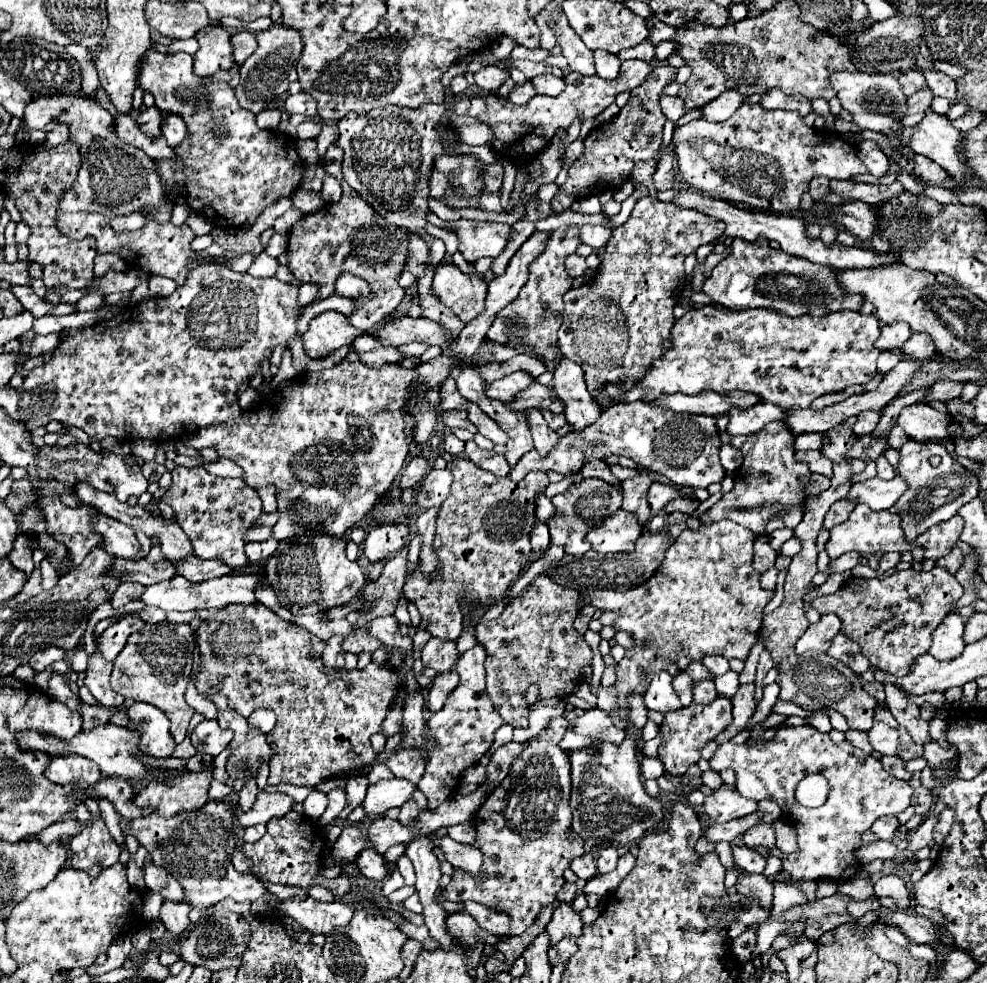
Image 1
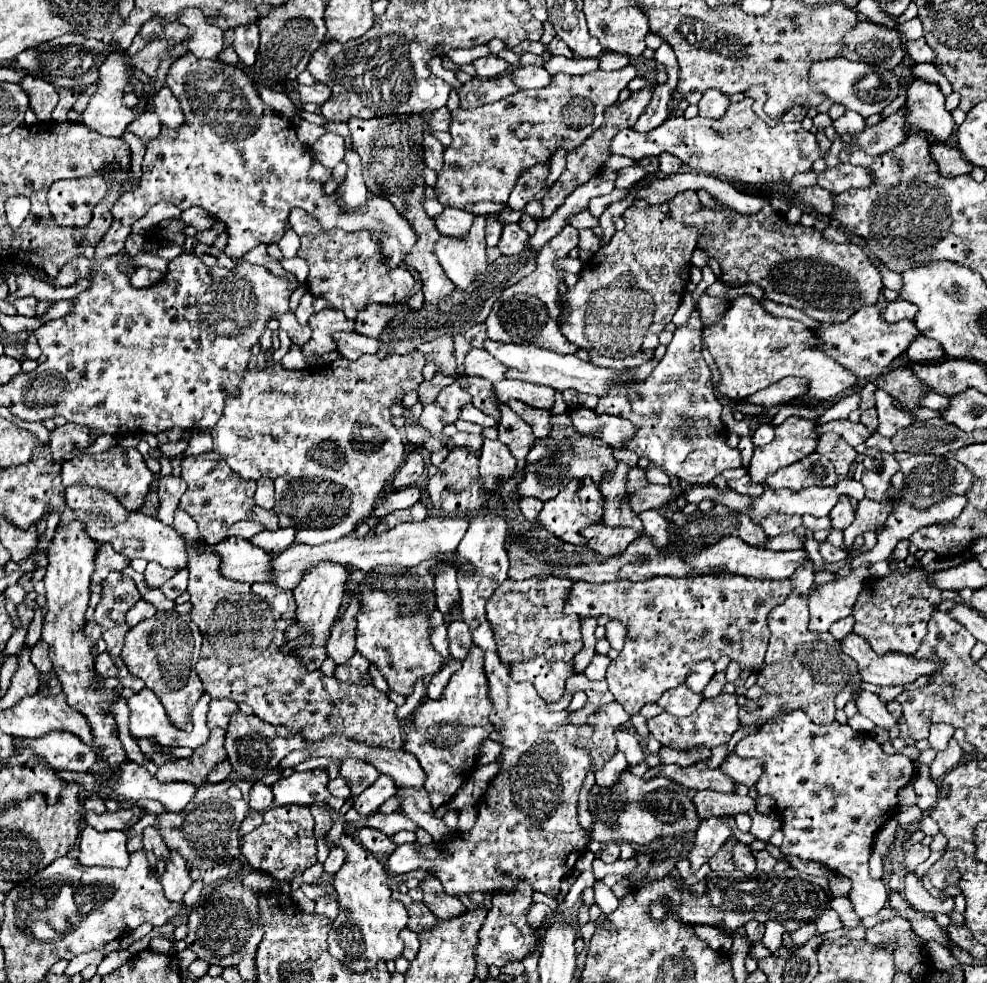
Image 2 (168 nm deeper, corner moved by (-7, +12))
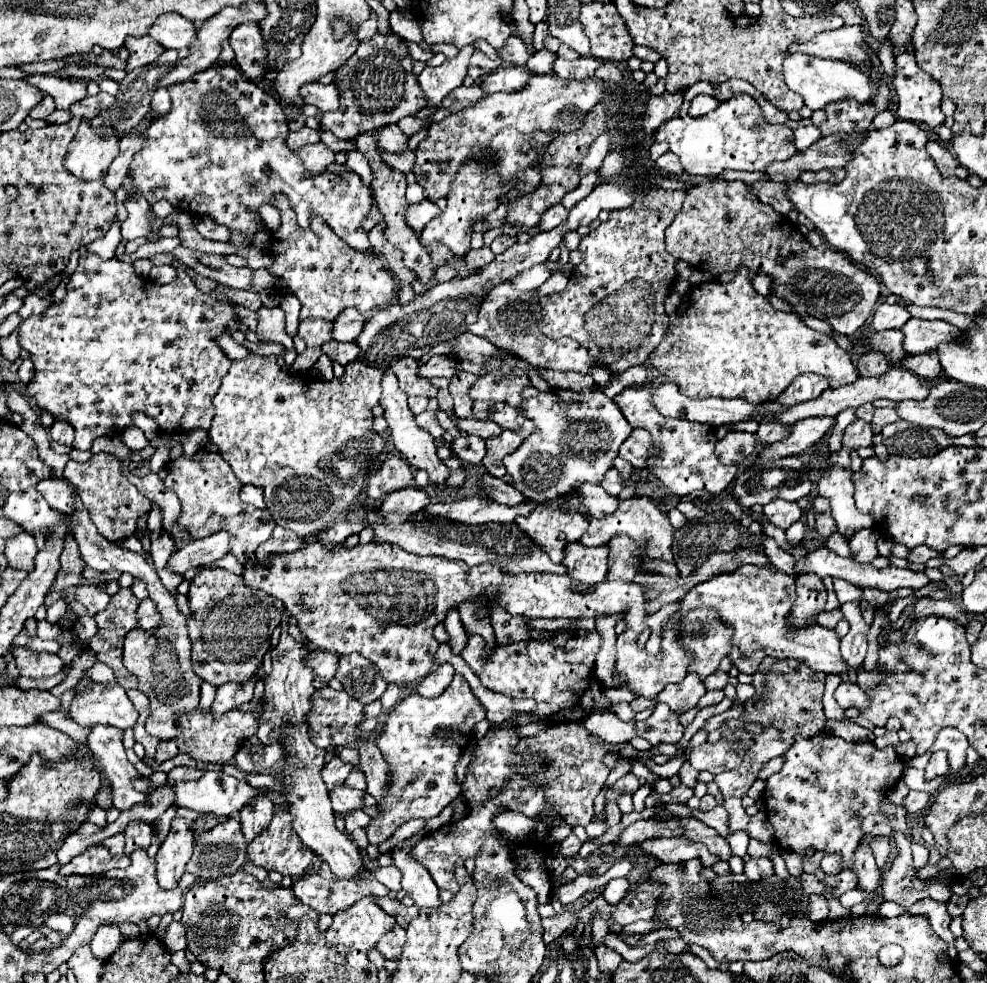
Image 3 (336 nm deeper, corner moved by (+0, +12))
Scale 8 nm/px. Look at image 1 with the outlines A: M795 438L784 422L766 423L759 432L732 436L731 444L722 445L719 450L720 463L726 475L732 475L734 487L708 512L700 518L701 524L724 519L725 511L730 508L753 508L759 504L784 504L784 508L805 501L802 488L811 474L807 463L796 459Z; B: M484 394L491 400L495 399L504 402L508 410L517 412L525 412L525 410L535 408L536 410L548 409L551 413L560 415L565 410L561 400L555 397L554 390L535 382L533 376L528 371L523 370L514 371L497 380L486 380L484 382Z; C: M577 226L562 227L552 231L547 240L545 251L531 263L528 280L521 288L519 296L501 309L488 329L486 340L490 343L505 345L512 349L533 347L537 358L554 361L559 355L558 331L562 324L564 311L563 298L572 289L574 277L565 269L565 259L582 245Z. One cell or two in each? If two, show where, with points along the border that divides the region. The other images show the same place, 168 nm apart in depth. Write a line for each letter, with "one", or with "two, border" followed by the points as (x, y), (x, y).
A: two, border (729, 444), (735, 446), (743, 456), (741, 464), (732, 474)
B: two, border (533, 379), (520, 391), (506, 404)
C: one

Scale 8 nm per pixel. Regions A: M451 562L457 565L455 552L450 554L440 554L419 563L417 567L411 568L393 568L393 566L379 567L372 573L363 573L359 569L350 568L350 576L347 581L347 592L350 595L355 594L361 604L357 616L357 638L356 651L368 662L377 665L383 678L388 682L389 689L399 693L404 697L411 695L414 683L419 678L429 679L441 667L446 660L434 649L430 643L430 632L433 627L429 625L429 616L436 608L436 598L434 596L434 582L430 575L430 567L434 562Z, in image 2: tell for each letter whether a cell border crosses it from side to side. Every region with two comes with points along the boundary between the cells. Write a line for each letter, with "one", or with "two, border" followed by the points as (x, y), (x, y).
A: one

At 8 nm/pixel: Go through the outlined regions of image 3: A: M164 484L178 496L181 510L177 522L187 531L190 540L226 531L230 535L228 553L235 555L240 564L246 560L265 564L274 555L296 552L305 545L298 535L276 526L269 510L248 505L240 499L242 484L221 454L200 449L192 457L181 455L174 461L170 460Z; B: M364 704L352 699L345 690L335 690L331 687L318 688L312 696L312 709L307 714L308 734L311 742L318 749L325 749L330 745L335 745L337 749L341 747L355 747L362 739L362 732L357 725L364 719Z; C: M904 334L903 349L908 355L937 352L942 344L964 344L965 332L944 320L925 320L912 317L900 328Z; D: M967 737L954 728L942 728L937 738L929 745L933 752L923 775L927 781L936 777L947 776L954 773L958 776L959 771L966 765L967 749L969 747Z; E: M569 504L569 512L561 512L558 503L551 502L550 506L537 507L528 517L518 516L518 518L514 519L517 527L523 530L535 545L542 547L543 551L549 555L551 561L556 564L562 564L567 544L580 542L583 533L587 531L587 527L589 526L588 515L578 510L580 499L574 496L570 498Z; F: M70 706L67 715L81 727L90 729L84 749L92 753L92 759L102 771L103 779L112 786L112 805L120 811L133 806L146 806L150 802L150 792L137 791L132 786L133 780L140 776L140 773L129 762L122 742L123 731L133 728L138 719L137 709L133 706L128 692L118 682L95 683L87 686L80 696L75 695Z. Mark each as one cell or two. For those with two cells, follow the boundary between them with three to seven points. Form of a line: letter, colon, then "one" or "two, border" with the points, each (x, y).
A: two, border (276, 526), (271, 534), (254, 550), (256, 560)
B: one
C: one
D: two, border (933, 752), (941, 749), (946, 753), (947, 771), (949, 774)
E: one
F: two, border (89, 728), (94, 724), (101, 723), (123, 730)

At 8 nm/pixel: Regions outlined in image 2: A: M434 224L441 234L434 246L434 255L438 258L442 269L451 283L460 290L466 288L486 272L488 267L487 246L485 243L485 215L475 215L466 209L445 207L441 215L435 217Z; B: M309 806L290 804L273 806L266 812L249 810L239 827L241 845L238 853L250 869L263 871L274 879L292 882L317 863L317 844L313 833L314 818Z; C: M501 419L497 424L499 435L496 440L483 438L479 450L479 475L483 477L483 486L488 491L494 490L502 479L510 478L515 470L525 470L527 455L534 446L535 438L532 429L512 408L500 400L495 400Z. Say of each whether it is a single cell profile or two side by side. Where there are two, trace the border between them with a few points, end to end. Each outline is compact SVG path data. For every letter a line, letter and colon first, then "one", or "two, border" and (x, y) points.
A: two, border (476, 216), (465, 237), (441, 236)
B: two, border (264, 812), (261, 823), (241, 836)
C: two, border (497, 439), (510, 451), (515, 459), (516, 469)

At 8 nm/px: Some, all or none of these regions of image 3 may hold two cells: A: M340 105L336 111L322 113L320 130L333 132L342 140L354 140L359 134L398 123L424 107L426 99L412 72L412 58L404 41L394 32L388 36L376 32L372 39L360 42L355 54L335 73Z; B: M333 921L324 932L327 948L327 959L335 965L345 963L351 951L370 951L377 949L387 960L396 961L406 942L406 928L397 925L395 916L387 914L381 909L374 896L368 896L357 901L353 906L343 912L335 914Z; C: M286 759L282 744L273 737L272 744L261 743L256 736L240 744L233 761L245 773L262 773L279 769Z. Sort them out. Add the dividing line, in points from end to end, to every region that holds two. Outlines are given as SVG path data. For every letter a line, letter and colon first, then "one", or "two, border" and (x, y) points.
A: one
B: two, border (396, 924), (375, 943), (374, 948)
C: one

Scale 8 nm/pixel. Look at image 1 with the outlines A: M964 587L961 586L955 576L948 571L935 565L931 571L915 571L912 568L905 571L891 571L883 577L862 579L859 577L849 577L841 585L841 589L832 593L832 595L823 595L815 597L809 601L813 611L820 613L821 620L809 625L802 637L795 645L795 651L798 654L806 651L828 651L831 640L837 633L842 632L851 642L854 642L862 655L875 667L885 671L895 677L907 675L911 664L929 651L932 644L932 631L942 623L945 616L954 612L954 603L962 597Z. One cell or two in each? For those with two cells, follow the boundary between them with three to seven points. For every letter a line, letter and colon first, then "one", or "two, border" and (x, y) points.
A: two, border (821, 615), (826, 613), (836, 614), (841, 622), (840, 631)

